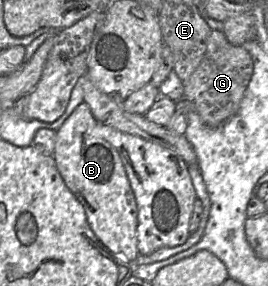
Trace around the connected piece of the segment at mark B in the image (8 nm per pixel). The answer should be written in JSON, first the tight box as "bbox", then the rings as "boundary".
{"bbox":[52,103,140,262],"boundary":[[[85,103],[79,104],[56,131],[55,148],[52,156],[66,186],[82,204],[90,228],[98,240],[110,252],[133,262],[140,254],[137,247],[137,205],[122,160],[116,149],[96,134],[99,123]]]}

